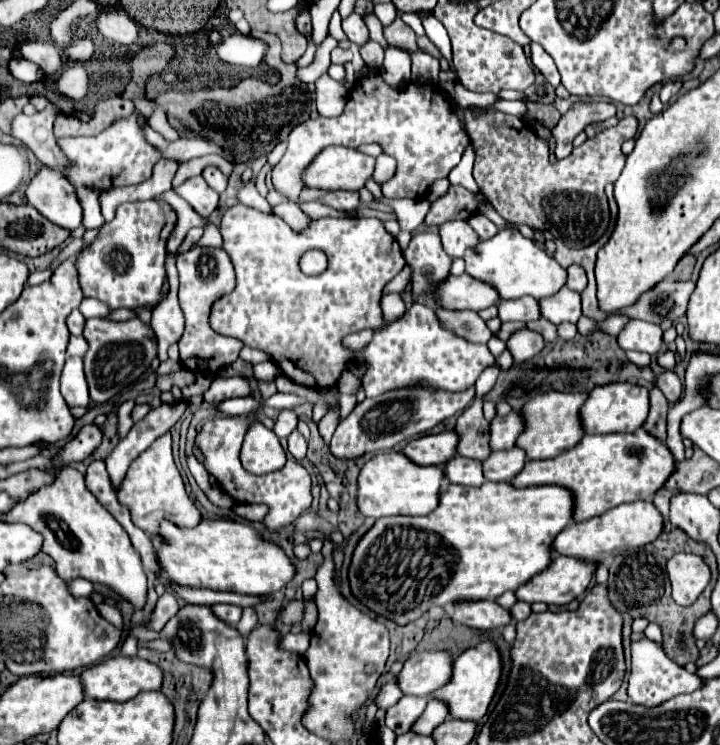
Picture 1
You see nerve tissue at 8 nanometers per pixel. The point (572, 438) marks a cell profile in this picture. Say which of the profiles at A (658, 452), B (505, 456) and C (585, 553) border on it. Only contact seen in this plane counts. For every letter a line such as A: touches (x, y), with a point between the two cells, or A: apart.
A: touches (559, 454)
B: touches (523, 451)
C: apart

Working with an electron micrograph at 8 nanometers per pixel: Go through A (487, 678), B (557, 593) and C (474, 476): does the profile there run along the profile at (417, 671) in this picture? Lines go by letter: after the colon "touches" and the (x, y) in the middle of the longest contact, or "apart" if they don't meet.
A: touches (446, 681)
B: apart
C: apart

